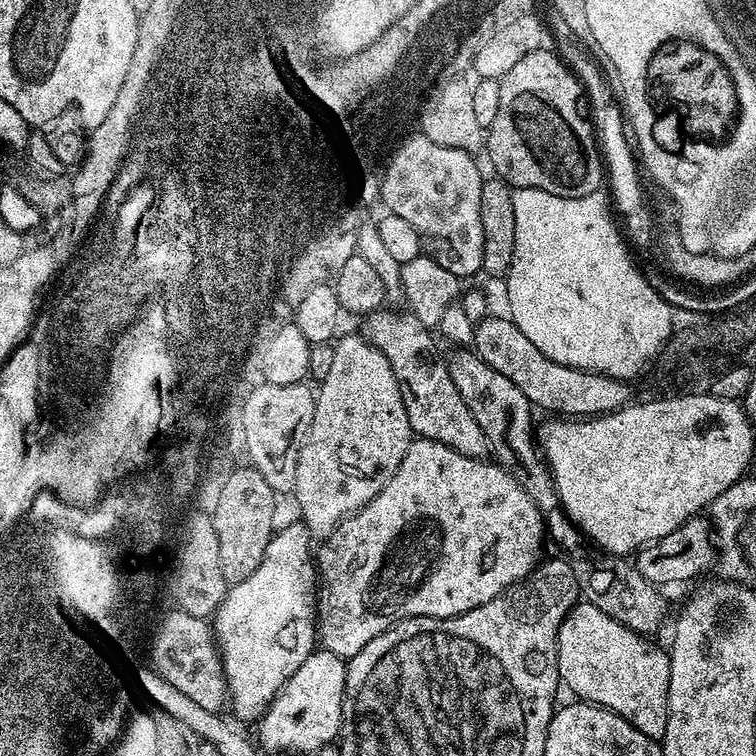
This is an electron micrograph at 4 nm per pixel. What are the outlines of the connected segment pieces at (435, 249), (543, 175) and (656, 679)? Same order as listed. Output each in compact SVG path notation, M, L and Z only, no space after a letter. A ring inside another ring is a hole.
M423 134L408 136L392 152L388 165L382 168L380 197L388 212L398 214L398 218L406 218L414 230L420 235L421 249L442 270L450 270L450 274L467 278L481 271L483 266L484 238L481 221L482 188L485 181L480 176L480 168L476 165L477 157L471 152L463 152L450 146L442 146L438 142L430 142Z
M546 51L526 54L522 62L517 62L505 76L500 77L498 110L486 128L486 153L492 163L492 172L513 189L533 188L558 194L562 198L582 198L601 191L606 180L604 162L592 121L585 113L584 116L580 113L582 85L576 79L576 73L555 51Z
M580 602L566 614L558 630L556 653L563 687L576 695L573 697L626 718L642 734L659 741L666 734L670 662L669 653L648 640L602 614L598 606Z

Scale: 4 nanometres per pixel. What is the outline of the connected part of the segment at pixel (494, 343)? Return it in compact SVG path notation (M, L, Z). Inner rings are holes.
M489 314L483 320L475 321L471 347L476 355L482 358L482 362L486 362L486 366L498 370L498 374L503 374L505 378L510 378L510 382L514 382L514 386L518 386L518 390L526 394L533 409L545 408L546 411L552 412L548 414L559 414L564 418L591 418L606 412L617 412L633 399L633 385L627 380L603 376L600 372L587 372L581 368L562 366L546 358L546 354L542 354L542 350L538 350L538 346L534 346L534 342L530 342L530 338L522 334L522 330L518 330L518 326L511 318L504 317L503 320L500 316Z

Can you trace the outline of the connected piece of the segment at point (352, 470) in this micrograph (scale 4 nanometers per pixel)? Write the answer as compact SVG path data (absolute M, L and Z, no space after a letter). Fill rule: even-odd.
M363 335L342 336L334 344L330 374L319 381L314 414L306 429L304 444L302 440L300 450L297 449L298 458L294 460L296 470L292 496L300 508L301 523L313 537L319 538L327 538L341 521L364 508L381 492L382 486L401 465L414 438L397 378L387 358Z

